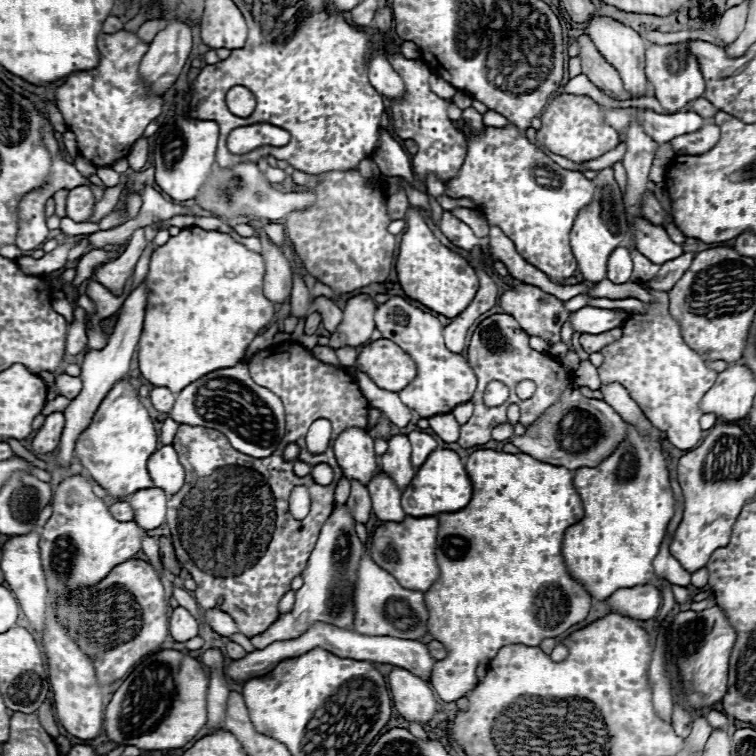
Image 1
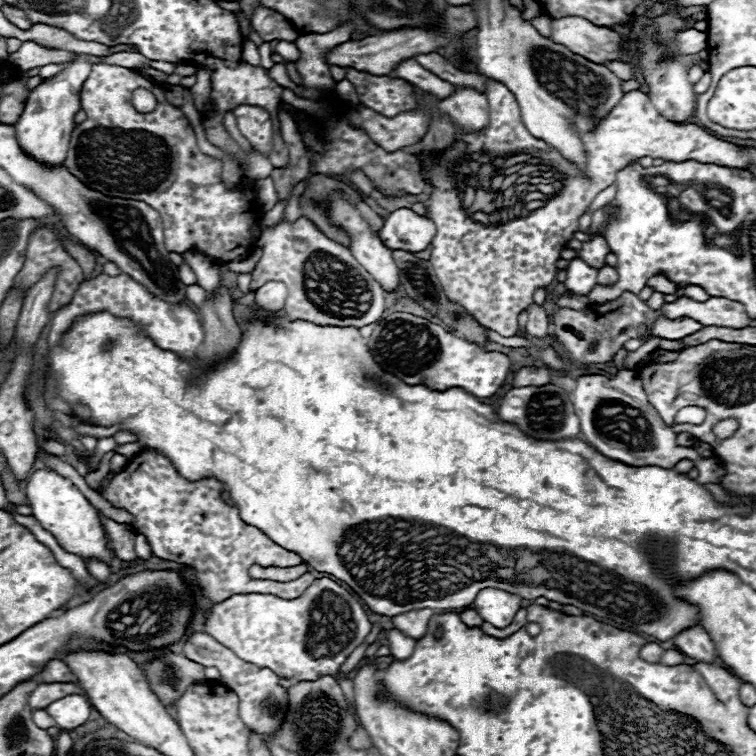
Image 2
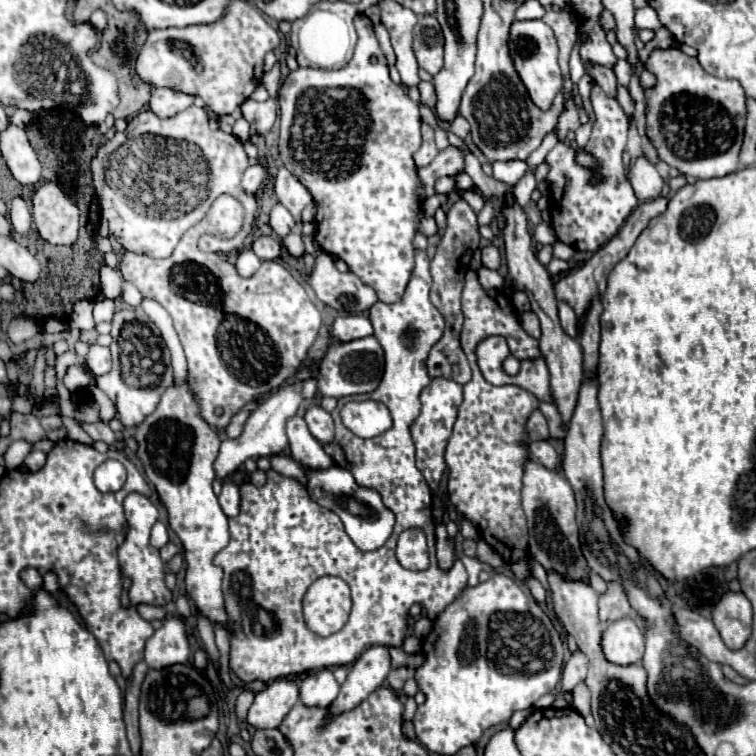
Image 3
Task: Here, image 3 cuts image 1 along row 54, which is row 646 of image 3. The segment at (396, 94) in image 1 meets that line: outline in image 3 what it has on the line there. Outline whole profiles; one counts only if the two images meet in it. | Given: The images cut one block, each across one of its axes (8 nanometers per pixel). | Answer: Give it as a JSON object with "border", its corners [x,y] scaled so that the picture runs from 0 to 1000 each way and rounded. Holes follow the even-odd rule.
{"border":[[[489,854],[466,878],[458,902],[450,910],[447,923],[434,934],[437,947],[471,937],[481,923],[487,923],[516,889],[516,865],[511,854]]]}

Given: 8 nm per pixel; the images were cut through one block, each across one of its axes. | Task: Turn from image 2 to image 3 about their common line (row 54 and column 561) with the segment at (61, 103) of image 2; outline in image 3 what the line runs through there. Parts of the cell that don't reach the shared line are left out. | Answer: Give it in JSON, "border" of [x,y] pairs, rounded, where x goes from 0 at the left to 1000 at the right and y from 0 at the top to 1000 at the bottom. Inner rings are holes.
{"border":[[[717,26],[680,29],[675,40],[675,71],[706,138],[712,138],[712,143],[717,146],[725,146],[730,140],[733,127],[743,116],[743,98],[738,87],[738,61],[728,34],[722,34]]]}

